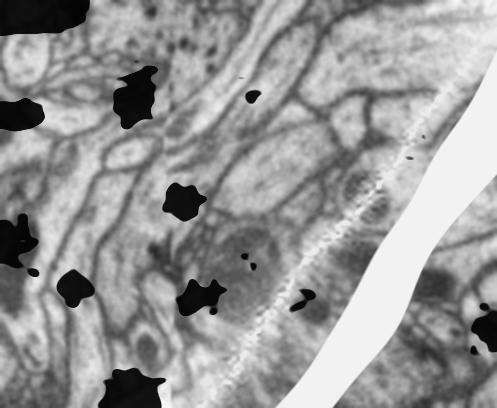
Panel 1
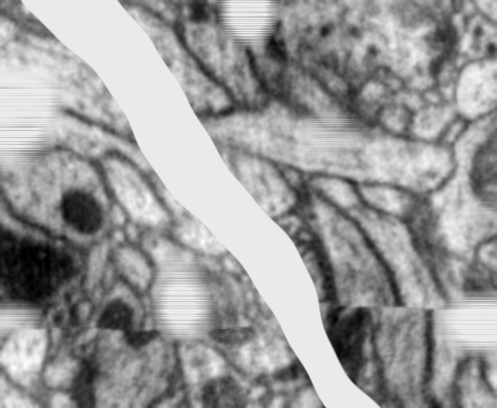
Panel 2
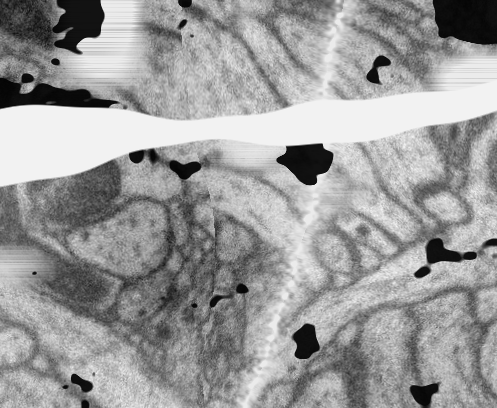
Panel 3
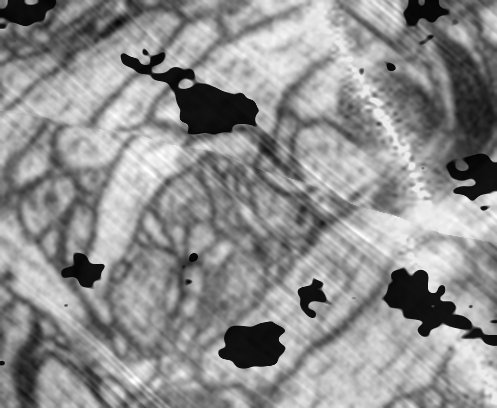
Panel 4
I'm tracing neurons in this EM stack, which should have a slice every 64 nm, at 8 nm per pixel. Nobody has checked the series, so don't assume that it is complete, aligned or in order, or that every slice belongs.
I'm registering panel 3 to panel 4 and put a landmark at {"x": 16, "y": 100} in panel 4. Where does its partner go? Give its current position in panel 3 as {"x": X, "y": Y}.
{"x": 435, "y": 140}

